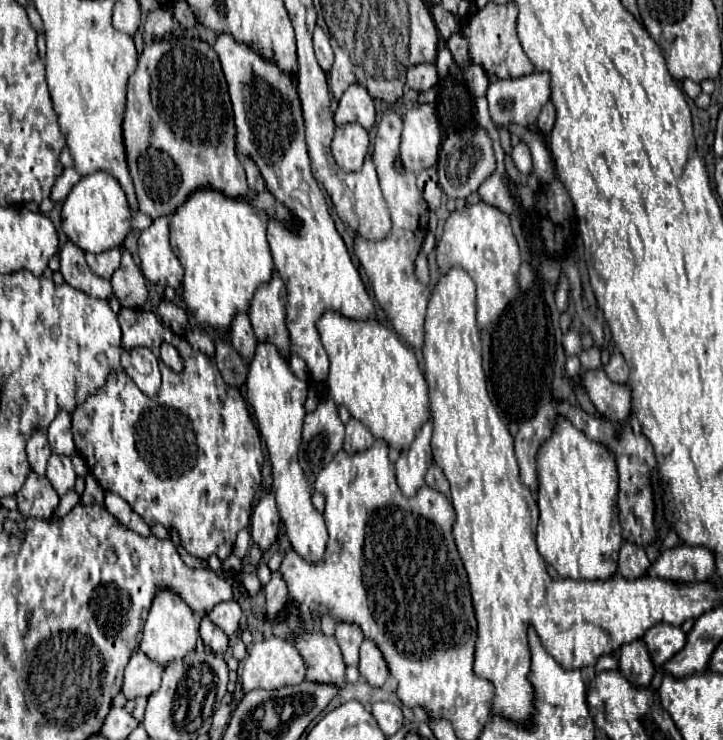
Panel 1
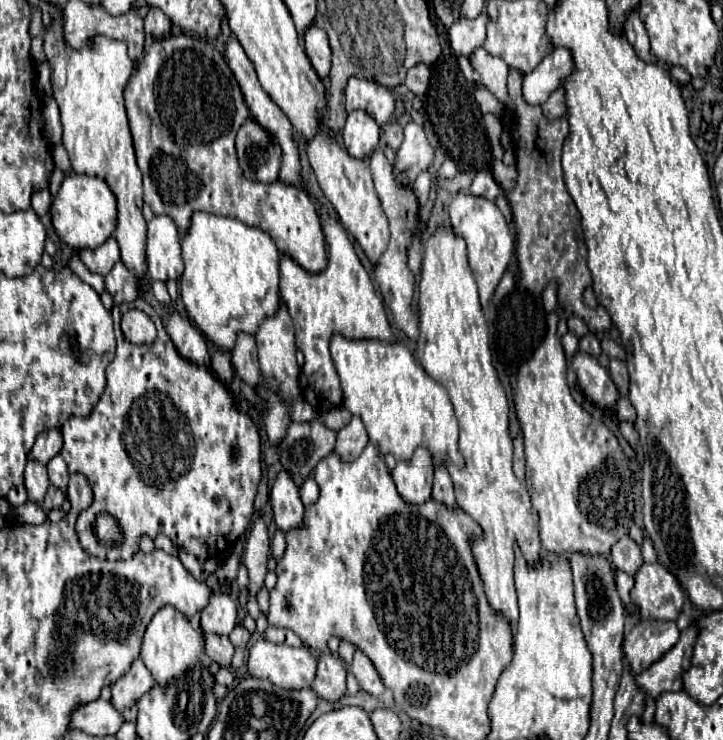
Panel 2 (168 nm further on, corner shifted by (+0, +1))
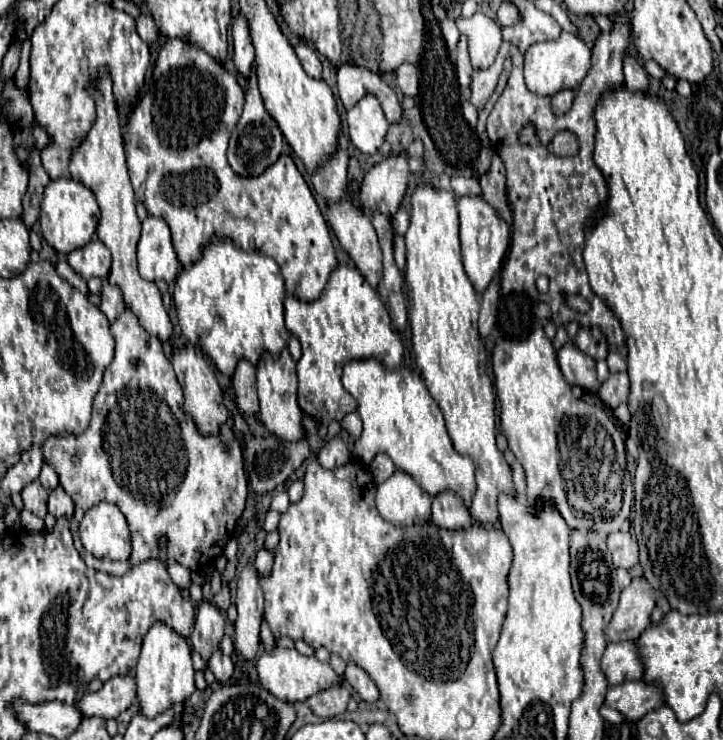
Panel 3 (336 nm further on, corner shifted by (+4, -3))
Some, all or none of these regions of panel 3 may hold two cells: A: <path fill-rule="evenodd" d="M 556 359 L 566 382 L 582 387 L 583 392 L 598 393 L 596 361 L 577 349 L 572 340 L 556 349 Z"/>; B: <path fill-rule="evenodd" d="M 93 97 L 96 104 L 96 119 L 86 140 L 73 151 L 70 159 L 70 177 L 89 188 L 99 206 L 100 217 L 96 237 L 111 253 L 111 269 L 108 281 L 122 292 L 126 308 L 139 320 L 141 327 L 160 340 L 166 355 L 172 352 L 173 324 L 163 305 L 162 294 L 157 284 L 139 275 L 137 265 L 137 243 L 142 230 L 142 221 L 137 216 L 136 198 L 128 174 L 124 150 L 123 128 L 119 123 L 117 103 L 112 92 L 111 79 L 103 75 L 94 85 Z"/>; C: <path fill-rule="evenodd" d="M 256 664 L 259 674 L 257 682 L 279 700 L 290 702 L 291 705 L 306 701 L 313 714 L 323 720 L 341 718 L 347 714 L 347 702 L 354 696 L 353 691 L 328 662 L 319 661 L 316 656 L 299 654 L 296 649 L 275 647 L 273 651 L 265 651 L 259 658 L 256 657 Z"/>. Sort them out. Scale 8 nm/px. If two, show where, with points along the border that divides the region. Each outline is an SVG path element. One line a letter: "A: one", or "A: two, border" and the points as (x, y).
A: one
B: one
C: two, border (344, 684), (323, 689), (306, 701)

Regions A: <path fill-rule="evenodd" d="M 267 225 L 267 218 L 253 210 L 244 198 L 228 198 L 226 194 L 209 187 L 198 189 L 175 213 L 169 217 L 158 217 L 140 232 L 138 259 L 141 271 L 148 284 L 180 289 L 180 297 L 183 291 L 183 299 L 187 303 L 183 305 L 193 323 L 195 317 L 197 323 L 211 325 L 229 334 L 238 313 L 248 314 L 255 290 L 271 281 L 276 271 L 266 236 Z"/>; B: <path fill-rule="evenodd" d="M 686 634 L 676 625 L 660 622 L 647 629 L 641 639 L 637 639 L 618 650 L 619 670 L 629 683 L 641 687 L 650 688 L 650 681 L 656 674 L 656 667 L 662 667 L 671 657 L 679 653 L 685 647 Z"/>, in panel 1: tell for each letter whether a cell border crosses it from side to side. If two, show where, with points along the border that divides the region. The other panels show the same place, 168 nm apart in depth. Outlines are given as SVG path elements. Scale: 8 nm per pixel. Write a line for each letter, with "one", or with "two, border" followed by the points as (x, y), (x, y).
A: two, border (169, 217), (169, 243), (183, 268), (180, 289)
B: two, border (641, 639), (649, 651), (650, 661), (656, 666)

